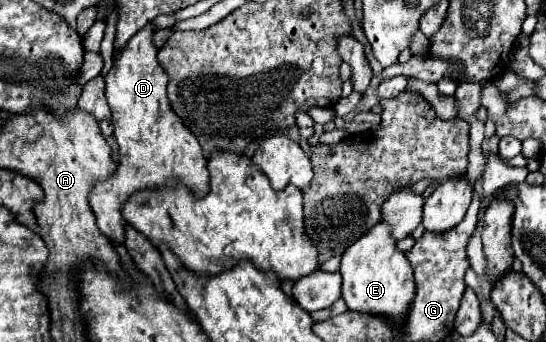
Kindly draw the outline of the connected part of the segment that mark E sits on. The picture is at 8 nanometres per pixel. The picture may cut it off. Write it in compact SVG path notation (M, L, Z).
M379 221L359 241L345 249L341 259L343 275L343 299L351 311L375 313L391 317L395 323L403 321L415 295L413 269L403 251L397 249L397 241L391 237L391 225Z

